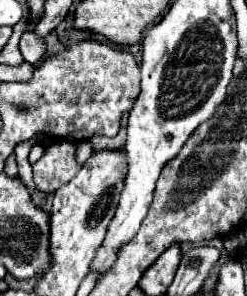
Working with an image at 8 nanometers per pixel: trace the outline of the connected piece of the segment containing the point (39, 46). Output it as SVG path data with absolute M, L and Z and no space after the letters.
M27 30L19 40L19 50L21 50L25 62L33 64L33 62L39 62L41 56L45 54L45 42L43 42L43 38L39 38L31 30Z

